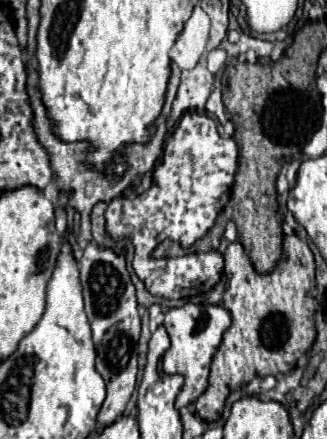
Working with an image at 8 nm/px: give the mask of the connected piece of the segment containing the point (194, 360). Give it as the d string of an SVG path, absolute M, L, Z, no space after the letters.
M186 303L182 307L166 309L164 327L170 335L170 349L162 357L162 369L166 373L184 375L184 385L182 385L182 391L178 397L178 407L182 407L182 405L194 403L208 387L210 361L222 341L222 333L230 327L230 313L222 305Z

